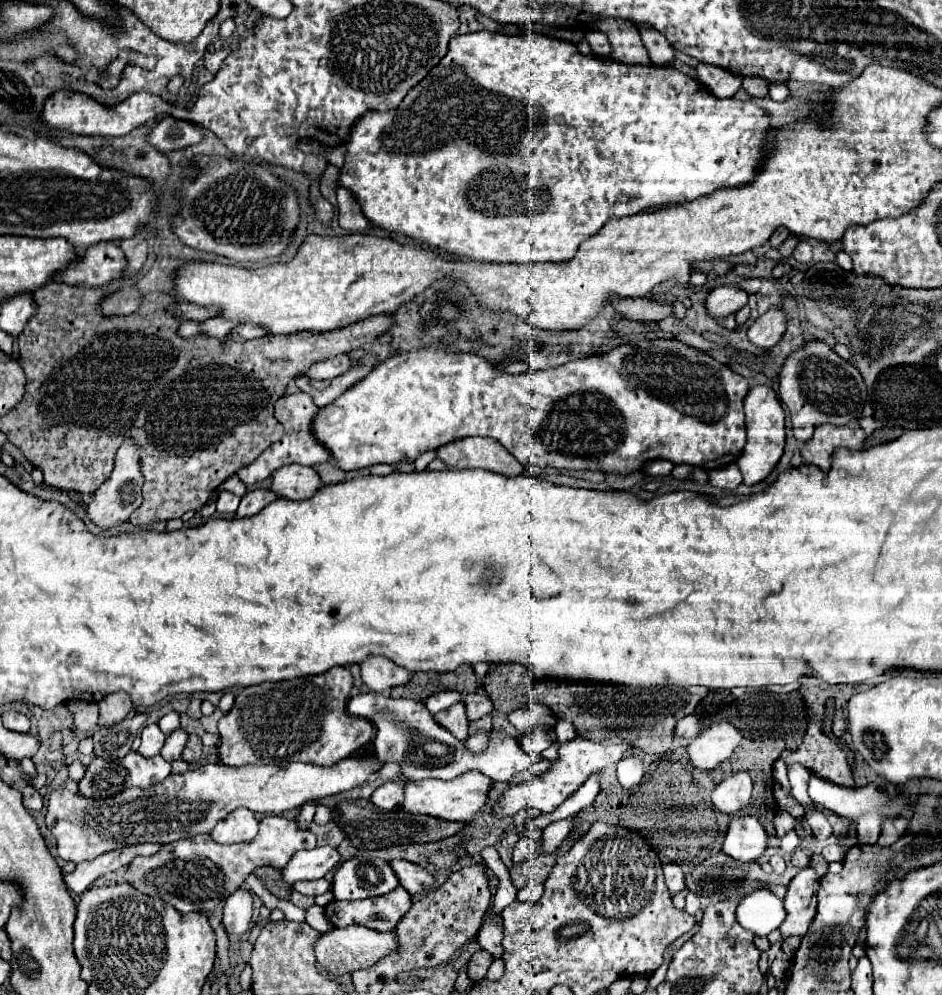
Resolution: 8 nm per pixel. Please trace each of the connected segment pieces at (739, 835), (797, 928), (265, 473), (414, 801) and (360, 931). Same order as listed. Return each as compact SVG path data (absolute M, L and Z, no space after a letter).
M739 815L731 821L723 851L737 861L757 861L767 849L769 835L761 821L751 815Z
M805 867L791 879L785 895L787 917L779 927L783 937L791 935L803 937L807 933L809 923L815 917L817 889L819 889L819 879L813 867Z
M293 393L293 395L283 395L277 403L275 403L275 419L285 427L285 435L269 445L253 463L249 463L247 467L237 471L237 477L245 483L245 485L253 485L261 479L267 479L269 475L273 475L277 469L281 469L283 465L291 465L291 463L299 463L299 465L319 465L325 461L331 461L333 455L327 447L323 447L323 443L315 437L313 433L313 421L315 421L317 409L311 403L311 397L307 397L305 393Z
M467 771L451 781L437 781L437 779L411 781L405 787L403 807L405 811L411 811L411 813L423 813L423 815L431 815L447 821L471 821L489 809L487 801L489 801L491 787L493 787L493 781L479 771Z
M349 925L345 929L331 929L319 935L319 939L315 941L315 955L317 961L321 963L321 967L325 971L329 971L331 975L339 977L345 973L353 973L357 969L367 969L371 965L375 965L379 961L379 957L387 955L389 951L395 949L395 937L393 933L379 933L373 929L367 929L363 925Z

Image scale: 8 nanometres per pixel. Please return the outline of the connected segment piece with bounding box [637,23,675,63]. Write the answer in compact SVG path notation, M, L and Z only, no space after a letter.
M637 23L637 29L639 29L645 49L649 51L651 63L653 61L655 63L671 63L675 59L671 43L657 29L653 29L651 25L643 25L643 23Z

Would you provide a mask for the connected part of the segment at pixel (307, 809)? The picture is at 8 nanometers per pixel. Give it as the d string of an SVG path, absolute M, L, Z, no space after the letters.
M309 801L309 805L303 805L301 807L301 813L299 813L299 827L309 827L309 823L313 821L313 815L315 815L315 805L317 801Z

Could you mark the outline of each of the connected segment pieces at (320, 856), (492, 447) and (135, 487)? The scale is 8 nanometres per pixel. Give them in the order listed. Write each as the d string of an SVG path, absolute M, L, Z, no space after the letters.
M315 847L311 851L297 851L291 861L281 869L281 883L293 885L303 879L325 877L339 863L339 853L335 847Z
M465 437L451 441L437 449L437 457L449 469L487 469L509 477L523 473L523 465L491 437Z
M125 439L123 445L119 447L117 455L115 455L115 469L111 473L111 477L91 495L91 503L87 505L87 515L89 519L103 527L115 527L123 521L129 519L129 515L139 507L141 499L141 487L143 487L143 473L141 473L141 449L137 445L135 439Z

